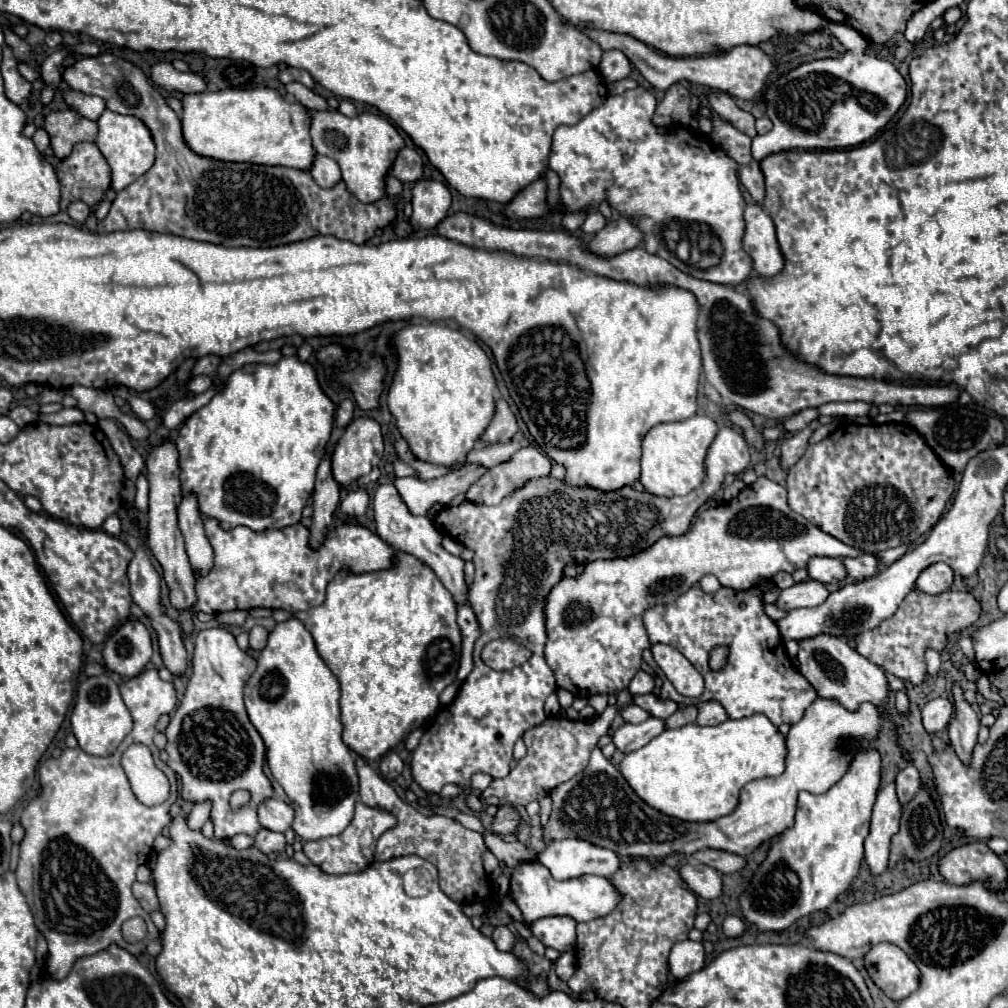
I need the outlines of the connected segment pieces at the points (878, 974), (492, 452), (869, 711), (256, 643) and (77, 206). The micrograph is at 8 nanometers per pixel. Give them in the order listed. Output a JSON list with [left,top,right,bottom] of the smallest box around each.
[[864,944,922,1002],[466,440,528,468],[542,700,882,860],[250,626,268,650],[68,202,90,224]]

